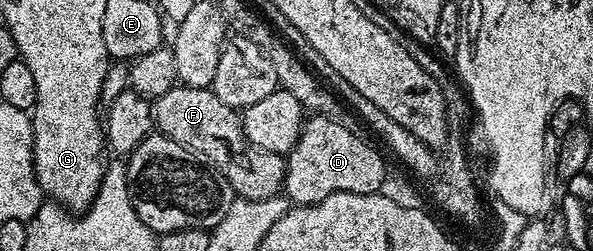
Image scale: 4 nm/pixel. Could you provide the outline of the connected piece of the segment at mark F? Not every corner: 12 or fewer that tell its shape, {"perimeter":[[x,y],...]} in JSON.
{"perimeter":[[171,87],[154,127],[241,199],[274,199],[287,160],[207,87]]}

